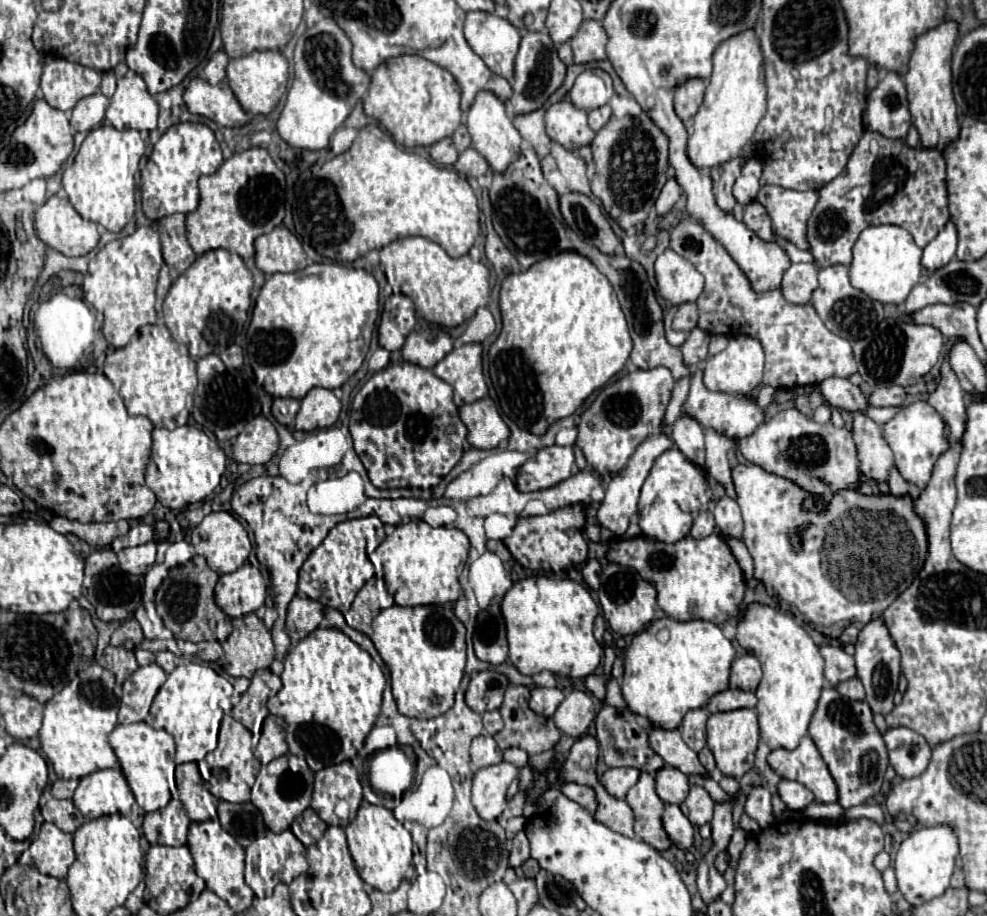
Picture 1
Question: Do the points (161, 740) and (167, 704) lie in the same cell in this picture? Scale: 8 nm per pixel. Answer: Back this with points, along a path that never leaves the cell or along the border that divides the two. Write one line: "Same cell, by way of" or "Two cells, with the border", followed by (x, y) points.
Two cells, with the border (146, 722), (151, 727), (164, 729), (173, 736), (176, 744), (174, 760), (177, 765)

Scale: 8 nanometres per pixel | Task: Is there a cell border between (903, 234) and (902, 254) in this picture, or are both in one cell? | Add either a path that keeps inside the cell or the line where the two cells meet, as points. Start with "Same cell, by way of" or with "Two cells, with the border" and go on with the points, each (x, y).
Same cell, by way of (900, 244)

